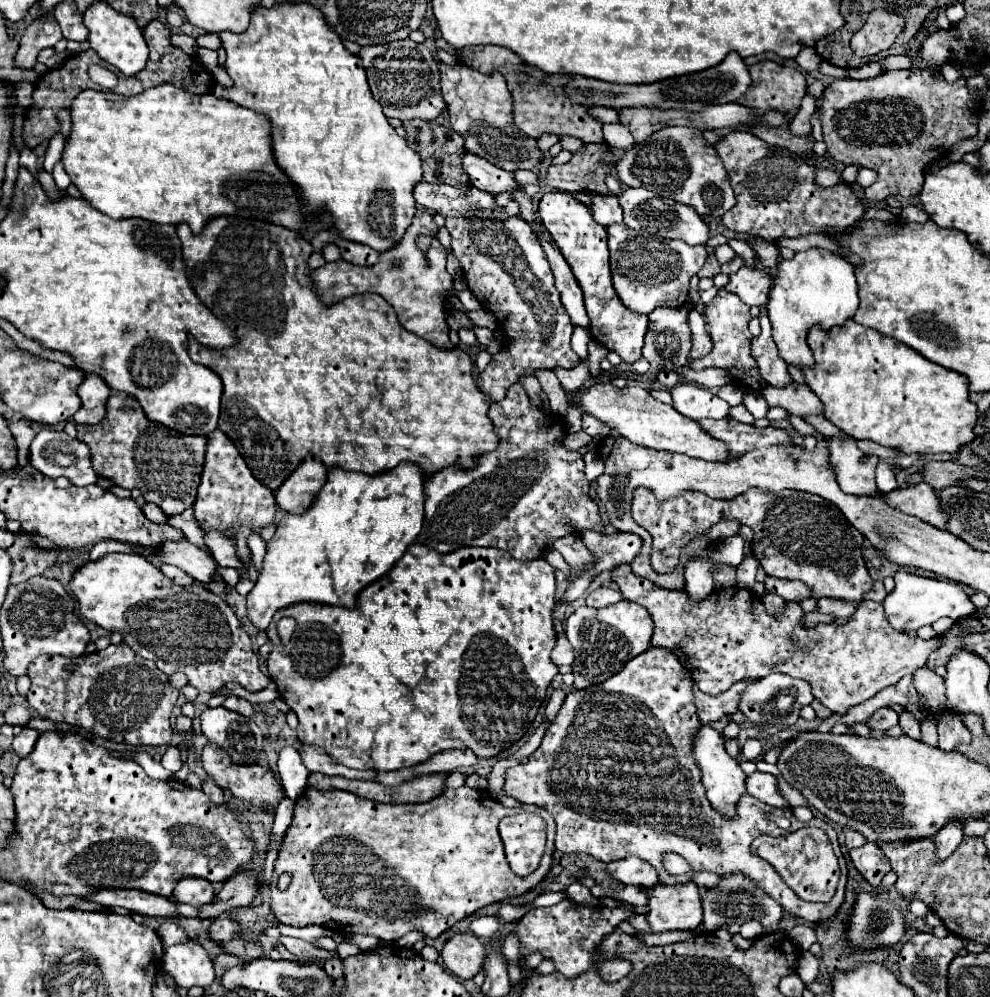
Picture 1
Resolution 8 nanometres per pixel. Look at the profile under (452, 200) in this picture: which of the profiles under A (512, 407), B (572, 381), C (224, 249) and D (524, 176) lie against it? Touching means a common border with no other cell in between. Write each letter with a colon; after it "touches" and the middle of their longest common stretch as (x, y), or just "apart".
A: touches (506, 392)
B: touches (567, 367)
C: touches (482, 390)
D: apart

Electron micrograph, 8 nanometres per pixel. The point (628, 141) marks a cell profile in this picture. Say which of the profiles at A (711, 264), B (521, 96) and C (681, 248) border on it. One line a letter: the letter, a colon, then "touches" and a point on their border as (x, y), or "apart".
A: apart
B: touches (602, 133)
C: apart

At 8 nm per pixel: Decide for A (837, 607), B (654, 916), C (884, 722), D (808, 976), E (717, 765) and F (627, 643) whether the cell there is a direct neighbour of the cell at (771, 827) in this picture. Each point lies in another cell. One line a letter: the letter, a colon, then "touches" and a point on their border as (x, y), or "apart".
A: apart
B: touches (675, 884)
C: apart
D: apart
E: touches (701, 781)
F: touches (615, 673)

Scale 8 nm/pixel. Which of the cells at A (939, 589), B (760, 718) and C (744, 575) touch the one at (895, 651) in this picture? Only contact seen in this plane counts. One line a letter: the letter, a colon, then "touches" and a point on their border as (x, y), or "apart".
A: touches (889, 622)
B: touches (792, 676)
C: touches (744, 587)

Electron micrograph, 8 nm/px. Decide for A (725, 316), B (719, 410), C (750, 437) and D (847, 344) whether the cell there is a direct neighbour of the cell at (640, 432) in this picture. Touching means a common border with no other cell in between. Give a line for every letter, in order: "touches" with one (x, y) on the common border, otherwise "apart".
A: apart
B: touches (684, 414)
C: touches (714, 438)
D: apart

